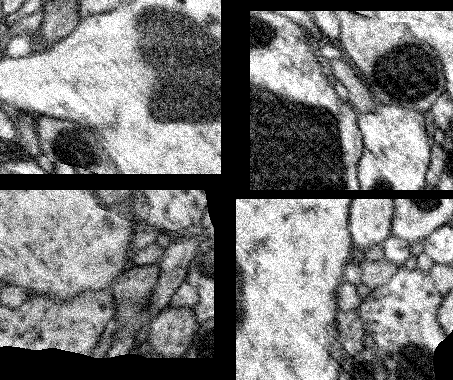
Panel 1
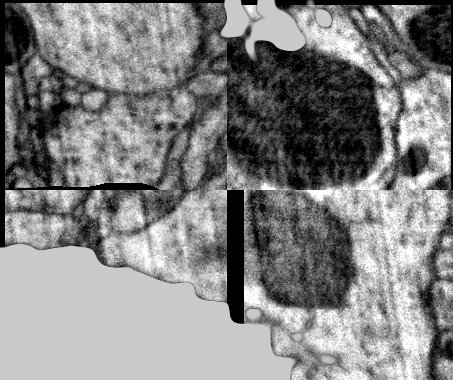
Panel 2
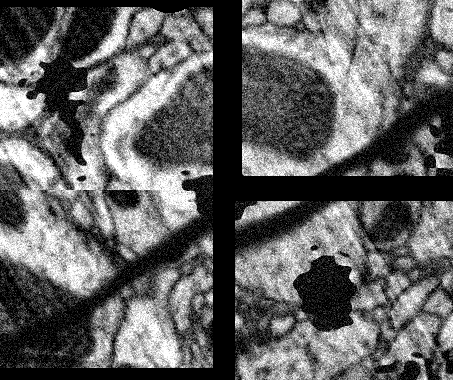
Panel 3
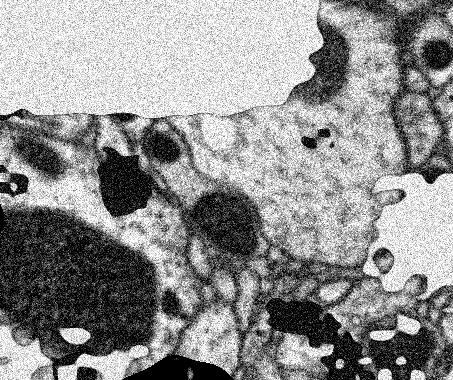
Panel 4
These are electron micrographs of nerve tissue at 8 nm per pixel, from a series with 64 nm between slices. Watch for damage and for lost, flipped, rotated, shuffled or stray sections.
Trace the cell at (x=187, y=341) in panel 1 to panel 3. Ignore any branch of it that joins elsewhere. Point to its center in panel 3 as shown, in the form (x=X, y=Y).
(x=414, y=346)

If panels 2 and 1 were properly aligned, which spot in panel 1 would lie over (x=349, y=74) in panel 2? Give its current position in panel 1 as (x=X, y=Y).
(x=313, y=113)

